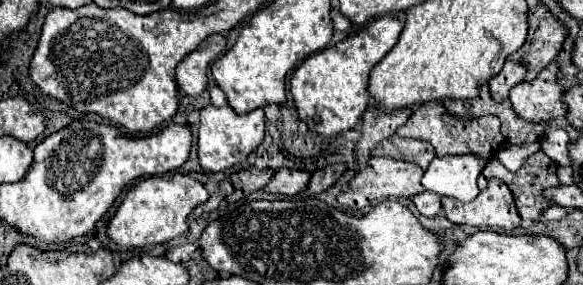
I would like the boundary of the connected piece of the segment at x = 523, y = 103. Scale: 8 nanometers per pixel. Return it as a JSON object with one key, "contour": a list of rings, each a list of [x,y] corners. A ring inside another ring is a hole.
{"contour":[[[552,62],[544,68],[536,80],[516,84],[510,92],[510,102],[514,112],[528,122],[548,122],[562,118],[566,114],[560,96],[564,88],[556,82],[558,64]]]}

